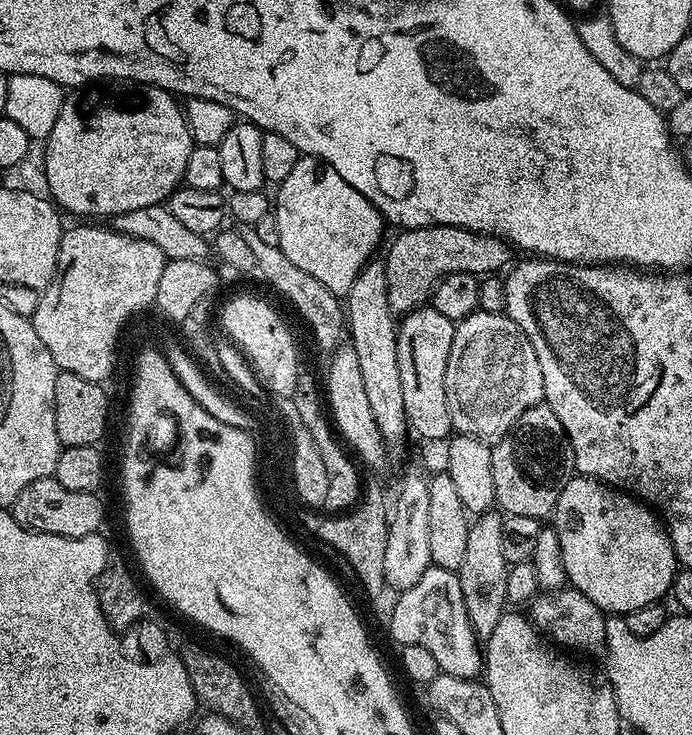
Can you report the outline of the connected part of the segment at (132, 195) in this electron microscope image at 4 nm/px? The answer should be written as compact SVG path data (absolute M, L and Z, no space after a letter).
M131 82L81 86L69 91L44 146L44 180L48 183L47 195L54 201L55 207L65 213L73 212L76 216L105 218L126 214L126 210L142 210L164 204L167 196L176 187L181 187L186 162L194 147L188 124L184 121L181 101L171 92L152 84L135 85Z

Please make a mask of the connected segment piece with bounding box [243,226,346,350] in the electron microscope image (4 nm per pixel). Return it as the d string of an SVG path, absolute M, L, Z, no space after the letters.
M245 227L243 233L246 243L254 253L258 276L261 276L278 295L285 296L296 307L297 314L308 323L308 328L312 331L318 347L328 348L327 350L339 348L346 336L346 308L341 297L326 286L322 286L318 278L310 278L310 274L298 270L298 266L294 266L294 262L286 258L286 254L280 247L266 246L266 242L258 239L255 227Z

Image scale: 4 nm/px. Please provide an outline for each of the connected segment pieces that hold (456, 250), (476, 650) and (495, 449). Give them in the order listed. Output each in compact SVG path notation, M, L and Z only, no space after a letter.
M458 226L406 228L396 235L400 236L393 238L388 256L383 257L386 290L390 306L396 314L407 314L427 305L432 291L436 289L436 281L444 276L468 272L474 277L483 278L489 274L503 273L513 263L513 249L504 240Z
M430 567L410 590L399 593L395 597L396 605L392 608L392 617L388 620L388 628L392 631L392 636L397 640L397 645L403 646L423 646L425 650L430 650L430 655L435 658L440 667L441 673L454 678L466 678L475 680L481 675L484 667L482 655L482 644L476 632L470 626L470 618L466 614L466 602L462 598L462 586L459 575L445 568Z
M543 402L530 406L505 436L491 445L491 450L494 494L499 511L509 516L523 514L525 518L539 521L543 521L544 516L551 517L576 467L568 435L562 430L562 422L558 422L558 414Z

